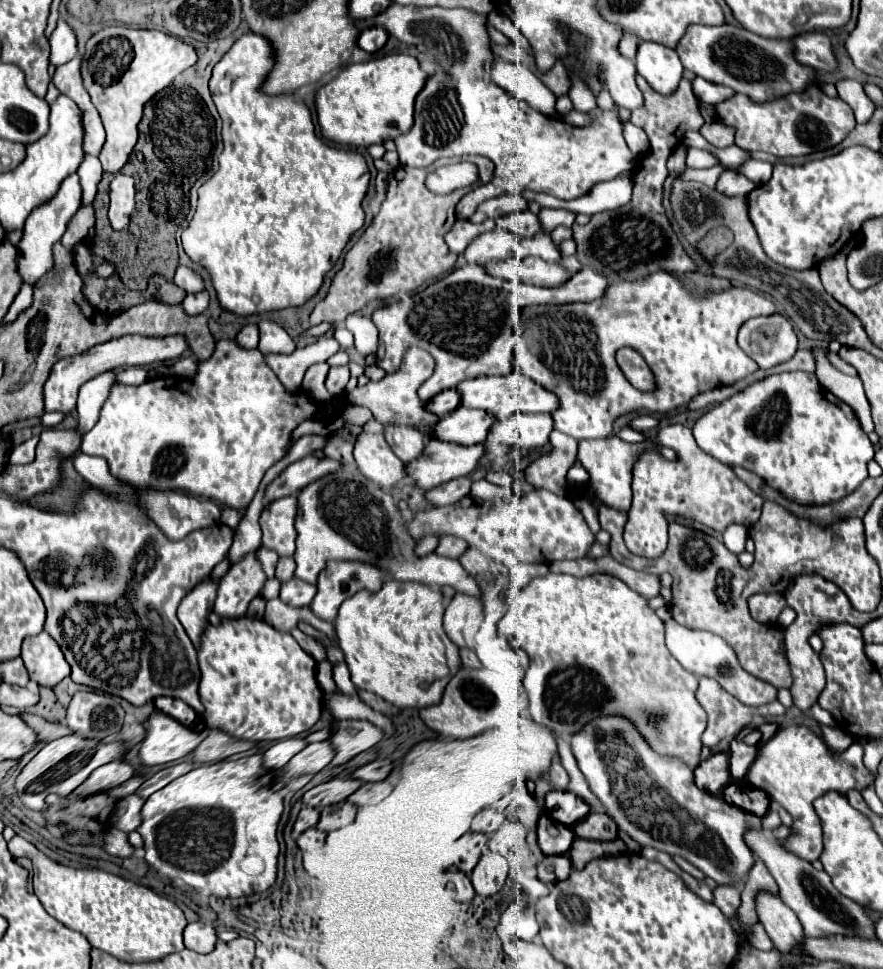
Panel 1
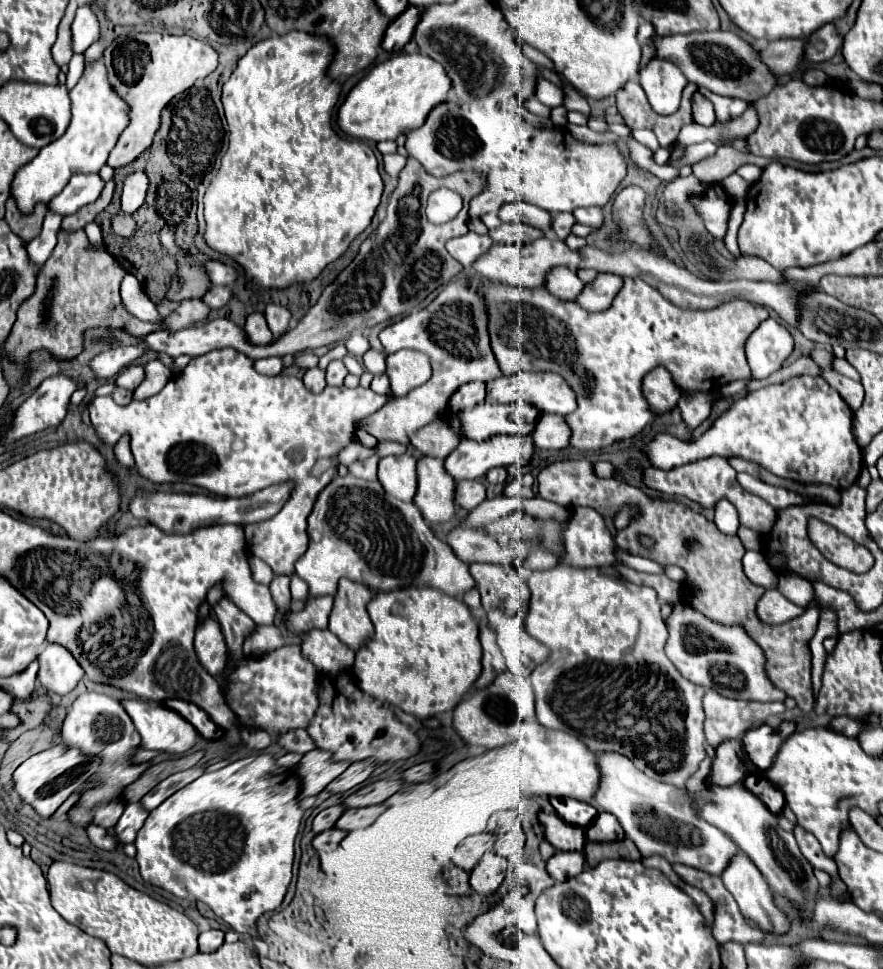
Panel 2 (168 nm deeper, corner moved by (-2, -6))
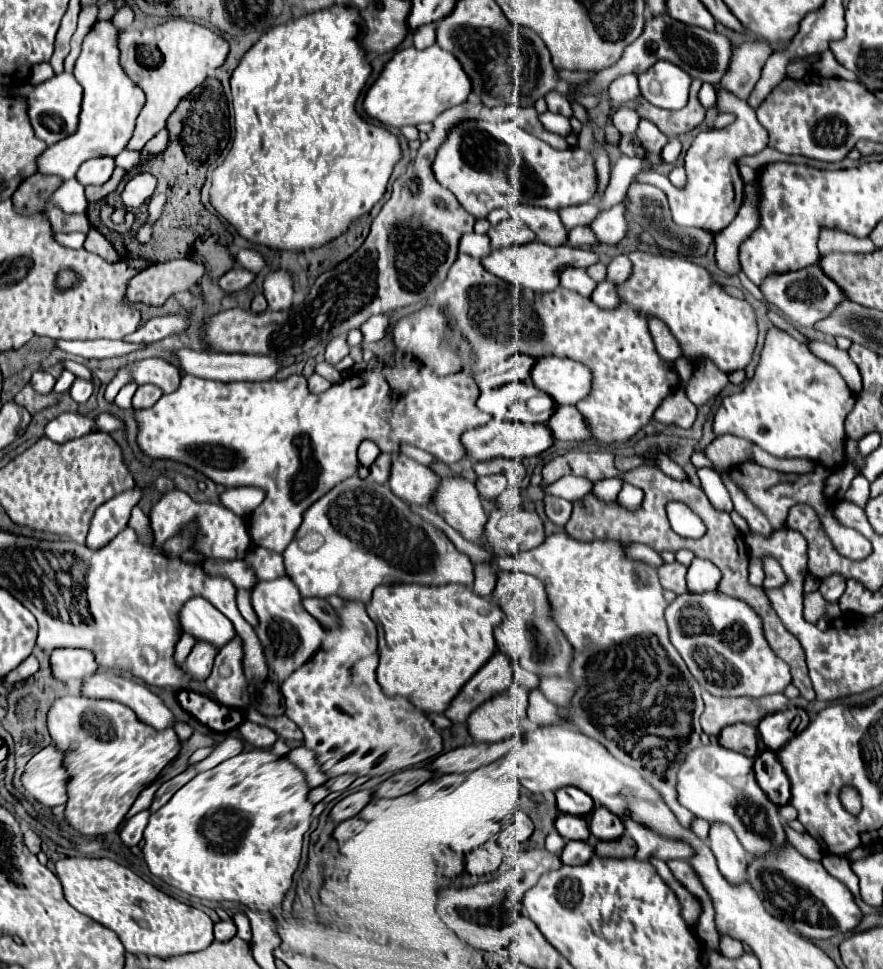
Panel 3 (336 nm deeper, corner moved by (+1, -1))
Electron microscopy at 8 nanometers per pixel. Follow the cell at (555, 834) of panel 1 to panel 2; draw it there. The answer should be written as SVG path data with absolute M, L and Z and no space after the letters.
M538 813L538 821L544 827L544 837L546 841L558 849L558 851L582 851L586 837L582 827L574 827L564 823L558 815L554 813Z

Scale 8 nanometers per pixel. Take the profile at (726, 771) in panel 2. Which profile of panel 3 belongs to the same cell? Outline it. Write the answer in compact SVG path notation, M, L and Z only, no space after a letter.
M733 724L719 734L719 744L729 750L743 752L749 758L755 758L759 750L759 732L755 726Z

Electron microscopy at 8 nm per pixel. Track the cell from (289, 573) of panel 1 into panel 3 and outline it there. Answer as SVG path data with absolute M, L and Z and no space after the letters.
M287 576L271 582L259 582L251 592L251 606L259 620L253 630L261 640L267 668L275 672L279 680L285 680L291 672L311 660L325 638L325 630L319 622L315 622L315 618L311 618L311 614L307 614L307 610L303 610L301 594Z

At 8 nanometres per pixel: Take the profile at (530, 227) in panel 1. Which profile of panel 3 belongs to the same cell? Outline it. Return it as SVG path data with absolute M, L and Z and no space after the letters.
M509 218L505 222L499 222L497 226L491 226L489 238L493 250L499 250L507 246L523 246L525 242L533 242L535 234L521 220Z

